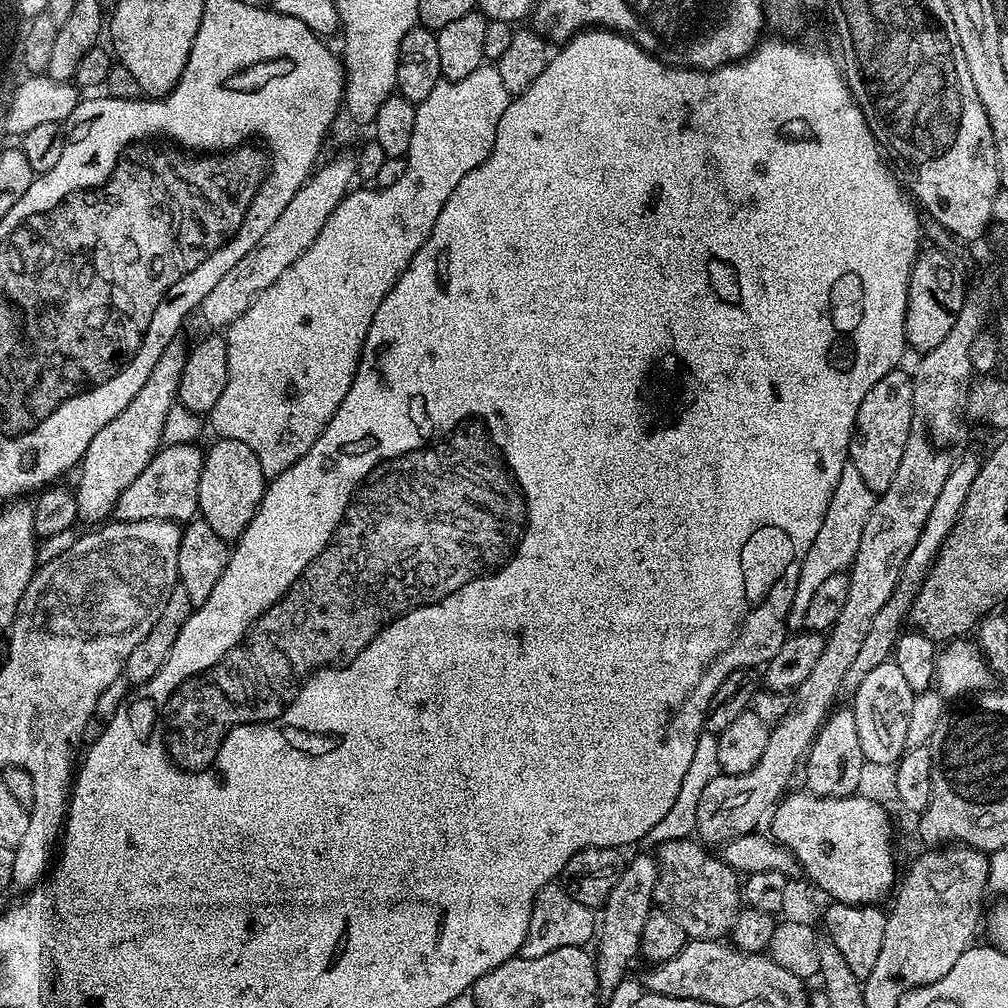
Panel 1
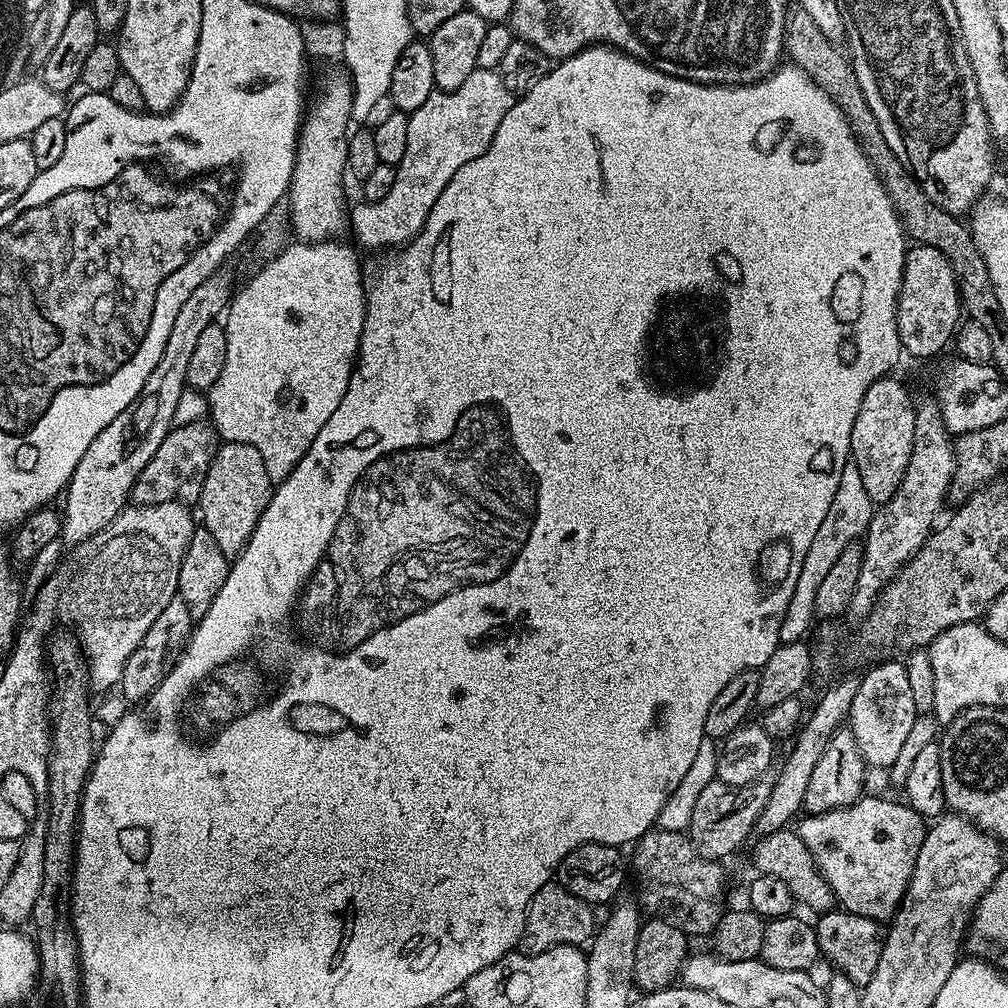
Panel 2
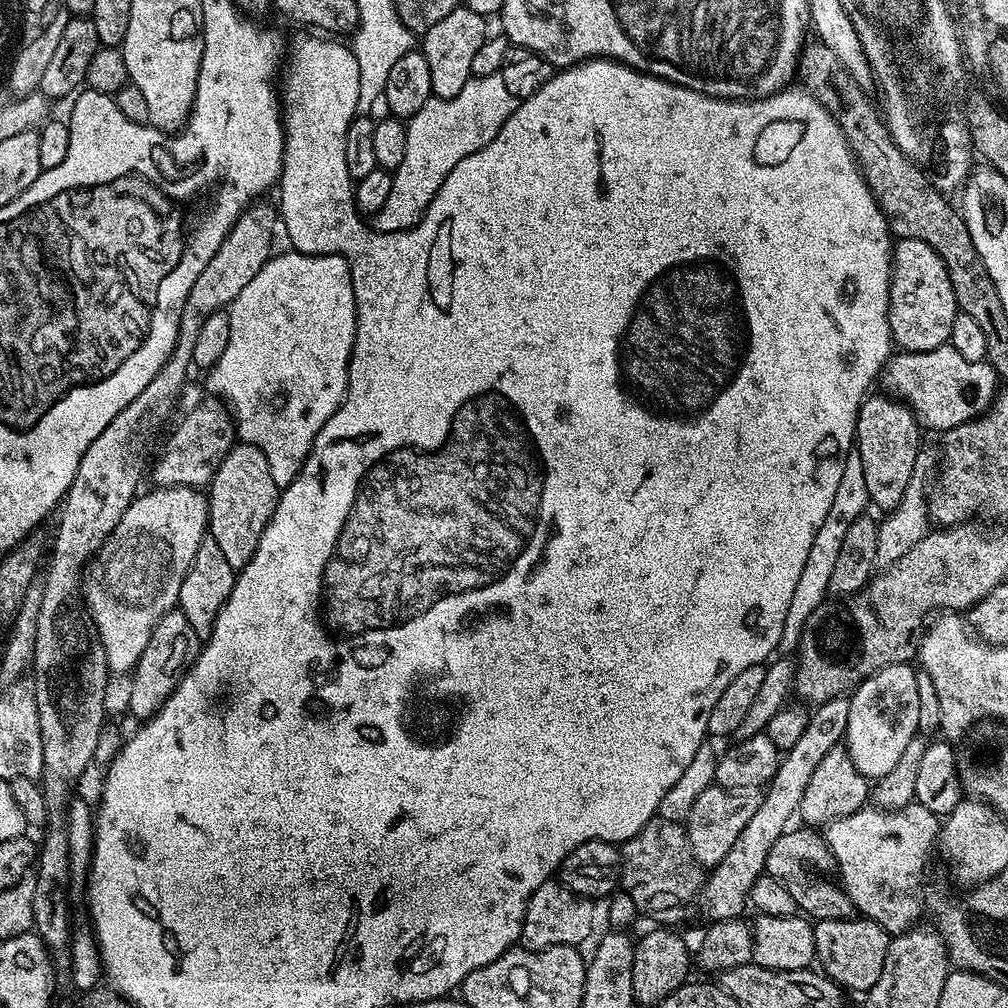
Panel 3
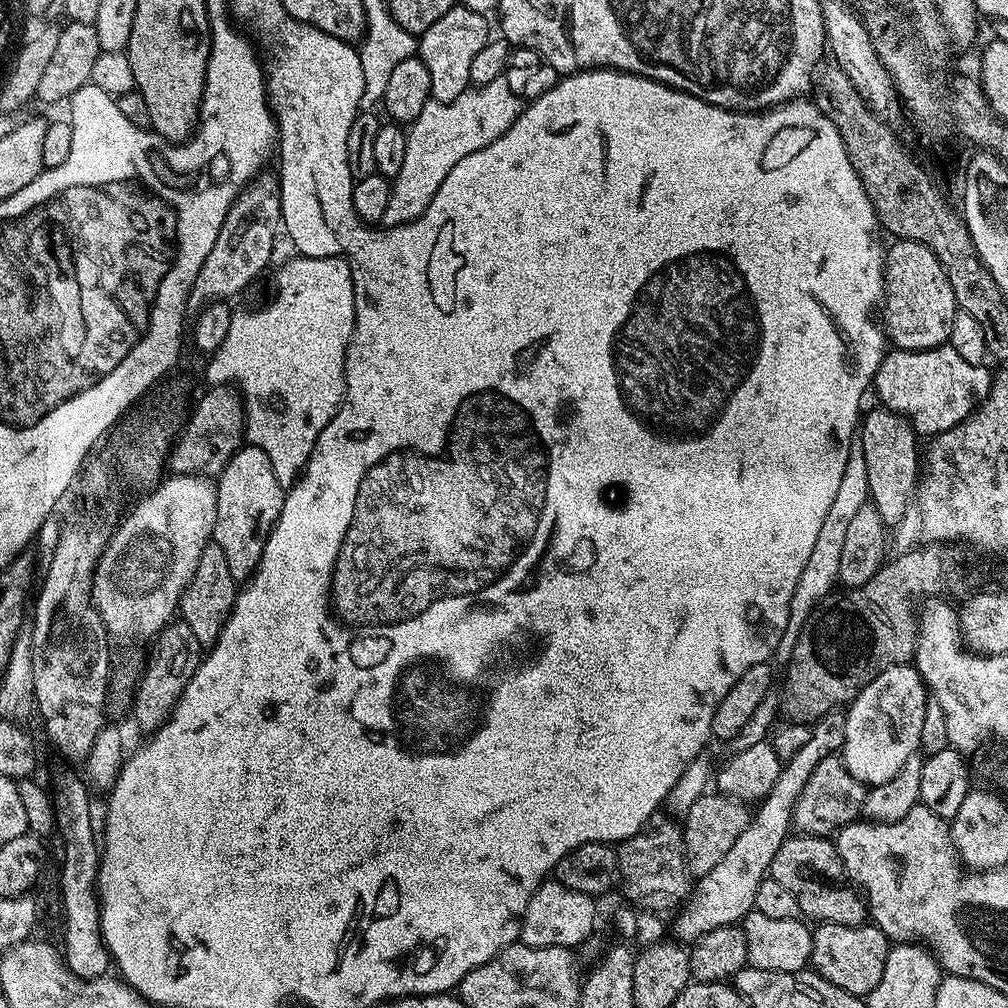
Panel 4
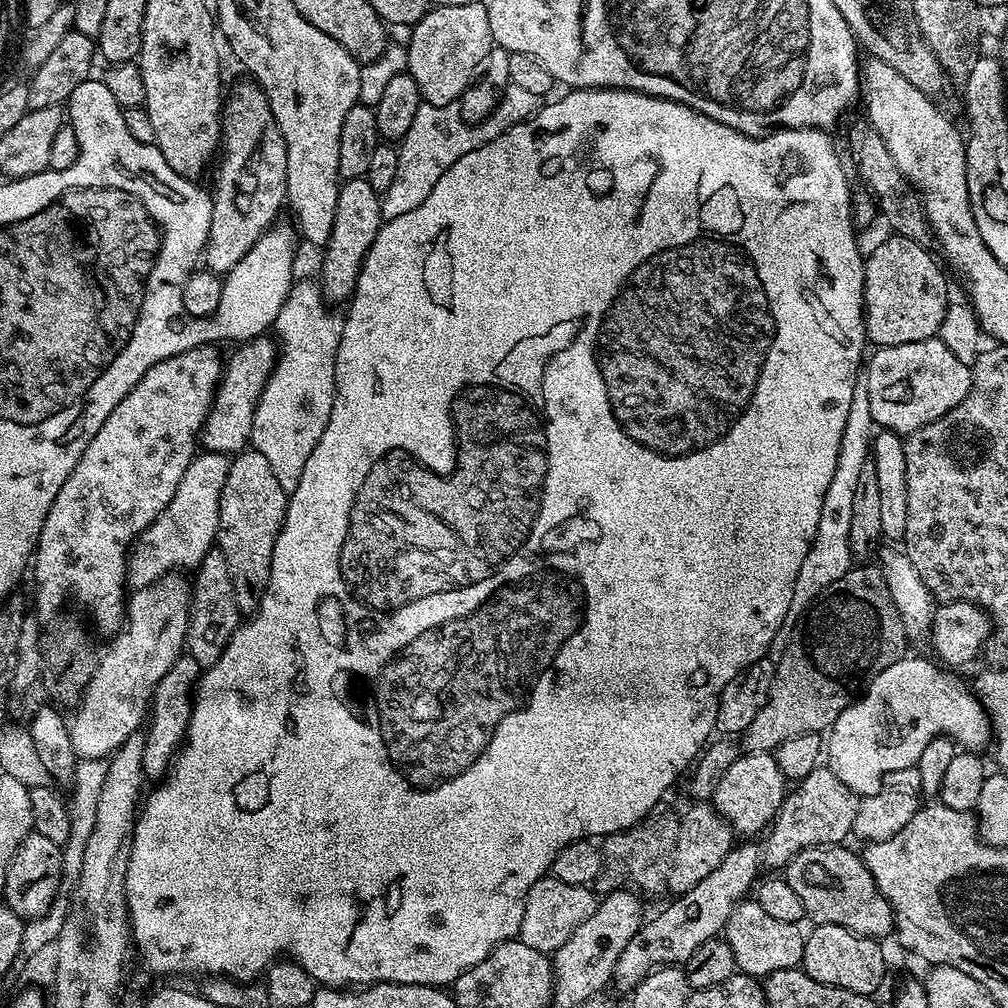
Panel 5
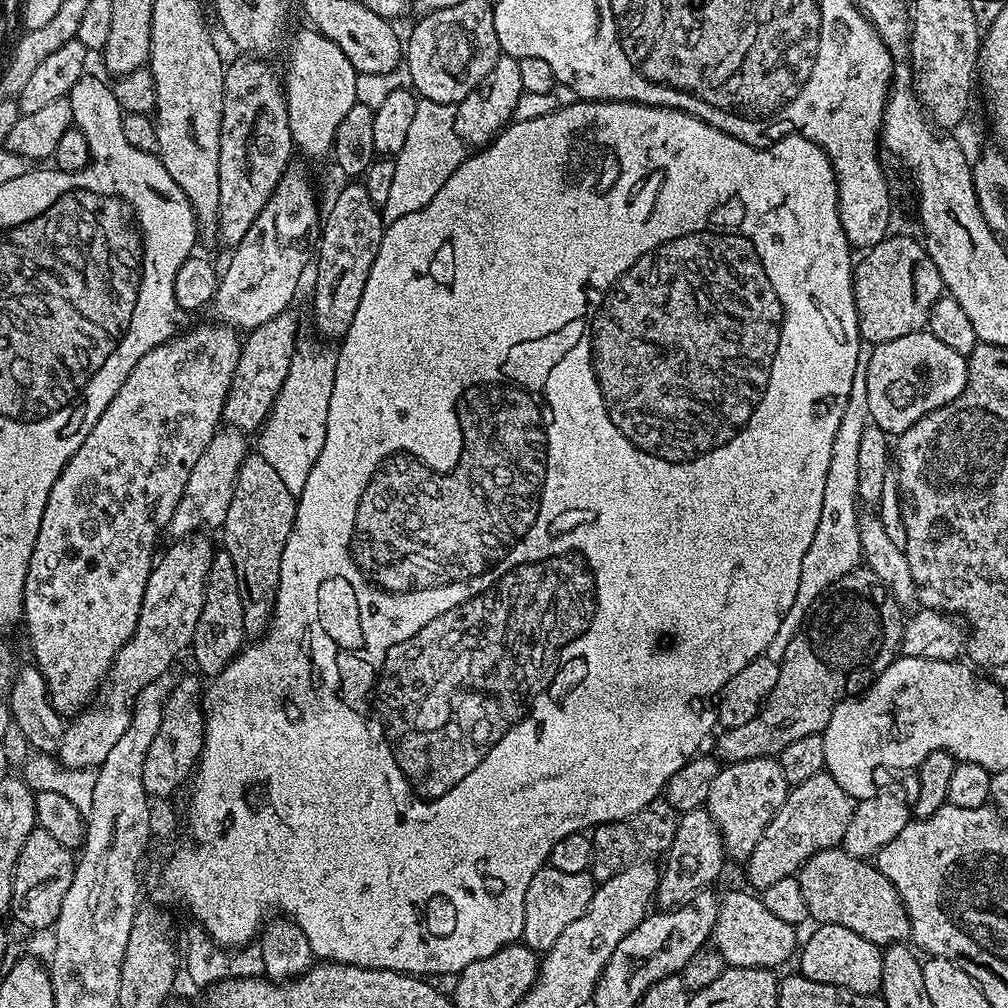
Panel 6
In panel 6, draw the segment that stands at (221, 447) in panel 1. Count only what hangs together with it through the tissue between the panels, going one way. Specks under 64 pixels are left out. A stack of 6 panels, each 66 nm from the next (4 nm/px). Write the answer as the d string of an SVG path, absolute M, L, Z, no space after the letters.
M258 454L244 457L222 525L222 548L230 554L230 562L234 562L234 570L238 574L238 595L242 597L245 637L263 636L272 622L282 566L282 550L286 550L286 538L290 538L294 526L296 501L297 497L286 490L282 478L278 478L277 472L272 469L270 462L266 462L266 458Z

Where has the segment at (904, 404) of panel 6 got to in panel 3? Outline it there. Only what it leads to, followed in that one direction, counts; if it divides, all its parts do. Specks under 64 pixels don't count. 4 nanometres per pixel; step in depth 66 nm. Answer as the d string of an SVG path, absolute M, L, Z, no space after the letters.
M951 344L924 352L900 352L893 355L882 373L891 395L904 401L916 414L923 429L945 432L987 411L995 400L1000 378L987 361L970 363Z

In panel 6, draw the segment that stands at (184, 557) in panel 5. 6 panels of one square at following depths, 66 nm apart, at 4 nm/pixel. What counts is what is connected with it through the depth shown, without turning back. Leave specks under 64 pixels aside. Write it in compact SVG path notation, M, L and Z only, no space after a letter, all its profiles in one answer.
M228 426L217 431L210 446L206 446L206 450L202 450L202 458L198 458L198 462L194 462L194 470L190 470L186 490L172 515L171 531L180 532L176 534L192 534L203 529L200 528L203 524L223 525L226 510L230 506L234 494L238 470L242 466L244 457L250 452L248 440L249 437L239 428Z

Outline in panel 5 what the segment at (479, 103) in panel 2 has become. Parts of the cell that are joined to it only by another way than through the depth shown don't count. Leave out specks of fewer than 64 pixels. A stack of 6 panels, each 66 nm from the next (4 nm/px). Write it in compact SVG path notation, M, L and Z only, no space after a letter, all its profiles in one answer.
M511 83L501 92L495 110L476 123L465 119L459 107L436 108L433 104L421 103L418 114L414 114L414 123L410 130L406 130L404 139L398 144L398 174L390 190L383 193L380 202L385 220L398 218L398 214L410 214L410 210L422 206L422 202L430 198L430 190L438 186L438 178L442 178L446 170L450 170L450 166L454 166L454 162L462 158L462 154L470 154L470 150L478 150L483 144L489 144L515 124L521 124L522 121L535 116L541 107L541 96L529 94Z

